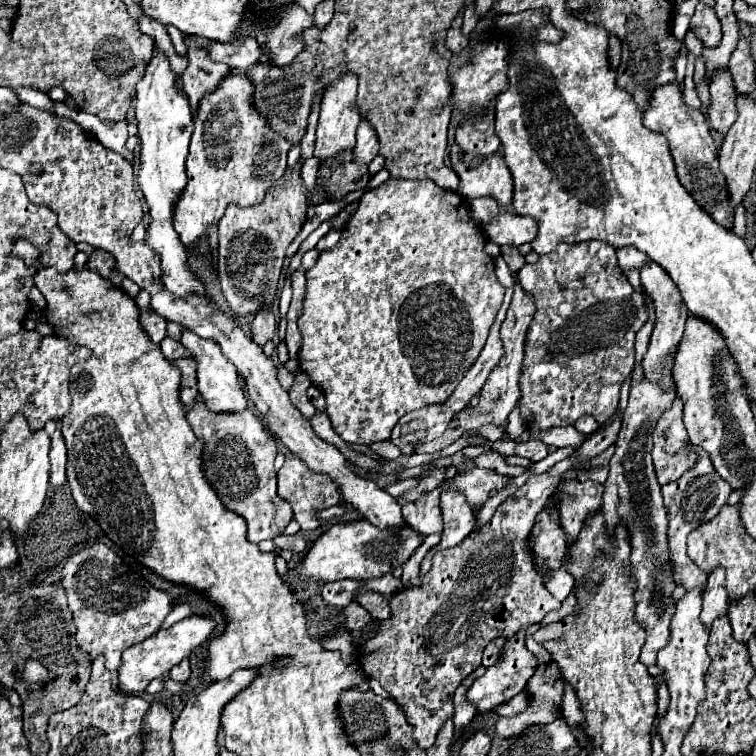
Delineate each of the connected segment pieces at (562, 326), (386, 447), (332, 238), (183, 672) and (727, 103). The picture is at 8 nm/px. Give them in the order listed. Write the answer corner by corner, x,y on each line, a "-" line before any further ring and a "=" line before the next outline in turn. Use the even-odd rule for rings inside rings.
560,243
560,247
556,247
552,253
540,257
536,263
526,263
520,271
518,271
518,283
522,285
522,289
534,299
536,305
536,315
528,327
528,335
526,335
526,345
524,345
524,363
520,369
520,415
526,423
526,429
550,429
550,427
566,427
572,425
578,417
582,415
592,415
598,423
604,423
610,415
614,415
616,407
618,407
618,399
620,399
620,387
626,383
626,379
630,377
632,369
634,369
634,337
638,333
638,329
646,323
646,311
644,311
644,295
640,291
634,291
632,285
628,283
626,275
620,271
618,261
616,261
616,249
608,243
-
564,301
572,301
574,311
570,313
570,317
562,317
558,313
560,303
=
390,441
374,443
374,445
370,445
370,449
372,449
376,455
380,455
382,459
396,459
396,457
400,457
400,449
394,447
=
330,229
330,231
328,231
328,233
318,241
316,249
318,249
318,251
330,249
330,247
334,247
334,245
338,243
338,239
340,239
340,231
338,231
338,229
=
184,659
184,661
178,663
176,667
172,667
172,669
170,669
170,677
172,677
174,681
180,681
180,683
188,681
188,679
190,679
190,665
188,665
188,659
=
720,71
714,77
716,79
712,79
712,85
710,85
712,103
708,107
708,117
710,117
710,125
714,129
718,129
720,133
726,133
736,119
734,81
730,79
728,71

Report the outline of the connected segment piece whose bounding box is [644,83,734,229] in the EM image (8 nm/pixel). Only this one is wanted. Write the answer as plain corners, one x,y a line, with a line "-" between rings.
676,83
656,87
650,99
650,107
644,111
644,125
652,131
662,133
668,139
676,173
686,191
694,197
694,201
722,227
732,229
734,213
730,205
730,195
726,187
726,179
718,167
718,149
710,135
710,127
702,115
702,111
688,107
682,101
682,91

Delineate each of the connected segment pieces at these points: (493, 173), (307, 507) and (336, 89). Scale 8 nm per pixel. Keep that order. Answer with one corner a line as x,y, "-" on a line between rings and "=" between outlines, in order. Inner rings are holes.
452,145
450,151
452,157
452,169
462,175
460,181
460,195
464,195
464,199
478,199
478,197
492,197
498,201
500,207
508,207
512,203
512,191
514,191
514,183
512,183
512,173
508,171
504,159
494,153
490,159
482,161
478,167
464,167
460,163
460,149
458,145
=
286,459
282,469
278,471
278,495
282,499
286,499
292,505
294,511
294,519
300,523
300,527
304,531
308,529
316,529
320,523
314,517
316,509
326,509
326,507
334,507
340,501
340,493
338,493
338,485
322,473
314,473
310,471
300,459
=
346,73
340,79
336,79
334,83
330,83
328,91
322,97
322,105
320,105
320,119
318,119
318,127
316,127
316,143
314,143
314,157
320,159
320,165
328,163
330,159
352,151
356,145
356,127
360,123
360,115
354,109
354,99
356,99
356,75

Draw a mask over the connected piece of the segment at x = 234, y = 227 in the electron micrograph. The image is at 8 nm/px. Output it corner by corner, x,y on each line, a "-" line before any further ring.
300,167
286,171
268,189
262,203
254,207
228,207
218,223
218,279
222,293
236,315
272,307
278,299
278,281
282,277
288,245
300,233
306,221
306,193
300,185

